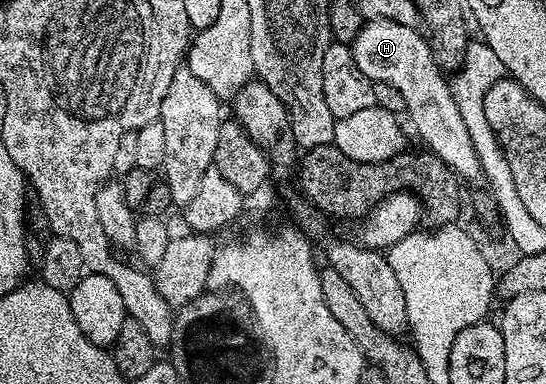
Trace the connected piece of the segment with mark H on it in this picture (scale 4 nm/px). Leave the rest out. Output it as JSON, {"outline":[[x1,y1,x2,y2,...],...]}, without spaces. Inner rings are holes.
{"outline":[[371,19,363,25,358,36,354,38,352,50,356,65,360,65,360,73,364,73,364,77,368,77,373,84,392,85,392,89,397,89,400,92,400,97,404,97,405,118,410,118,415,133,427,143,425,146,430,153,450,166,459,180,474,183,477,179,479,181,483,178,480,159,477,157,472,139,468,135,468,127,464,125,456,101,453,99,451,84,442,68,438,66,438,62,434,60,427,36,418,27,400,25,396,21,388,21,387,19]]}

